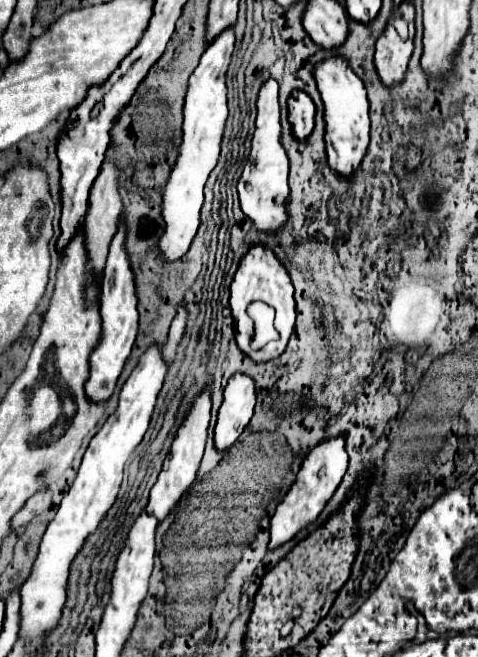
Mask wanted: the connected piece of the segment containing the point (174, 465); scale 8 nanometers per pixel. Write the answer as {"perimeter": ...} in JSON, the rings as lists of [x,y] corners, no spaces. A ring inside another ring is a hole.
{"perimeter":[[[205,389],[197,399],[193,409],[189,411],[187,419],[183,421],[181,429],[177,431],[177,437],[171,445],[171,451],[165,459],[163,471],[157,479],[157,483],[151,489],[151,497],[147,503],[147,513],[153,515],[157,521],[163,521],[179,503],[179,499],[183,497],[183,493],[187,493],[187,489],[193,487],[199,465],[201,465],[201,457],[203,457],[203,449],[205,449],[205,439],[207,439],[207,427],[209,427],[209,411],[211,411],[211,395],[209,389]]]}

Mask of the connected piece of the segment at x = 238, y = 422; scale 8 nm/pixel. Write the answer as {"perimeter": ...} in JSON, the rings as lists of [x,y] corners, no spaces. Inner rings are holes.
{"perimeter":[[[235,375],[225,387],[225,399],[215,425],[215,447],[227,451],[243,433],[253,417],[255,383],[247,375]]]}

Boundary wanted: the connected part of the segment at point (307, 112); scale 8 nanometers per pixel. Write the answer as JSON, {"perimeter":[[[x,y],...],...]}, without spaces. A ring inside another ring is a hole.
{"perimeter":[[[293,91],[289,97],[289,123],[293,135],[299,141],[305,141],[315,127],[315,103],[303,91]]]}

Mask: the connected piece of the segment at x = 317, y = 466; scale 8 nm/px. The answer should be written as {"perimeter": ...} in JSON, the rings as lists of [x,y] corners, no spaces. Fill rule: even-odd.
{"perimeter":[[[329,439],[319,443],[303,461],[301,473],[297,473],[297,481],[291,485],[289,493],[283,497],[283,501],[277,505],[275,515],[271,517],[271,541],[269,551],[285,545],[291,541],[301,529],[311,525],[327,505],[327,501],[337,491],[343,475],[347,471],[347,451],[343,439]]]}

